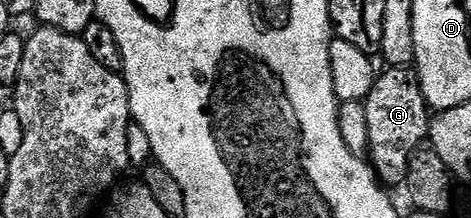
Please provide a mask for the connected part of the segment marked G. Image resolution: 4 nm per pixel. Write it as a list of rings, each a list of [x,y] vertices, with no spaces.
[[[389,67],[384,71],[386,73],[378,76],[364,100],[369,128],[367,161],[378,182],[386,186],[404,186],[409,175],[411,155],[422,148],[428,138],[431,110],[425,103],[421,81],[412,68]]]

